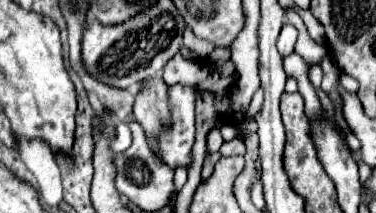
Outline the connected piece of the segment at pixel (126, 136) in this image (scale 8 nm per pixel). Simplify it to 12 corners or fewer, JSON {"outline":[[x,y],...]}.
{"outline":[[124,122],[118,124],[112,152],[120,154],[132,144],[132,132]]}

